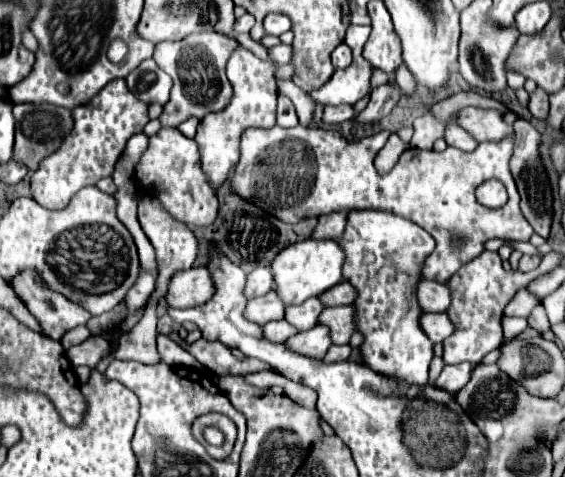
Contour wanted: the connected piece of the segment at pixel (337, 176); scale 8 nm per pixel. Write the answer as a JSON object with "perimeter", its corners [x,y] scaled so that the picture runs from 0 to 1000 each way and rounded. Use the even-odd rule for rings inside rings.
{"perimeter":[[[442,266],[428,279],[425,296],[425,338],[418,346],[414,371],[407,379],[407,396],[432,413],[442,426],[457,421],[485,421],[485,451],[503,468],[527,468],[545,455],[566,455],[591,442],[623,442],[623,438],[669,438],[669,442],[694,442],[708,455],[722,455],[726,463],[740,468],[747,480],[754,480],[772,501],[772,522],[761,539],[754,539],[747,556],[747,585],[765,585],[775,593],[789,593],[825,547],[839,543],[857,526],[857,505],[885,497],[892,505],[899,501],[924,501],[935,505],[945,488],[931,455],[924,451],[917,426],[917,400],[913,384],[906,375],[906,363],[899,354],[899,338],[906,329],[910,291],[896,287],[888,296],[857,296],[846,300],[846,308],[835,321],[793,308],[782,321],[772,317],[747,317],[747,312],[719,312],[701,342],[701,350],[683,363],[680,371],[665,363],[662,354],[662,329],[680,308],[687,291],[687,275],[673,275],[655,287],[641,287],[634,296],[616,296],[605,279],[588,270],[566,270],[566,266],[478,266],[478,270],[453,270]],[[857,375],[881,375],[899,396],[899,426],[881,438],[857,434],[842,421],[842,392],[857,384]],[[804,501],[814,501],[814,518],[804,522]]]}

